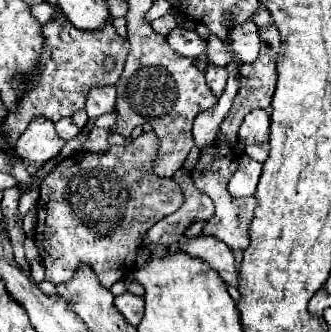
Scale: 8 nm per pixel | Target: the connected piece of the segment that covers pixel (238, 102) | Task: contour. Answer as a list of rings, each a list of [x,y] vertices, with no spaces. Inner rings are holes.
[[[270,24],[266,28],[260,28],[260,38],[262,38],[260,56],[254,62],[250,62],[250,64],[242,64],[242,68],[238,72],[240,88],[238,88],[236,100],[232,104],[232,110],[226,116],[226,120],[222,122],[222,128],[220,128],[218,138],[216,138],[216,140],[224,140],[224,144],[232,144],[232,146],[236,144],[238,130],[240,130],[242,120],[244,120],[244,116],[248,112],[252,112],[256,108],[268,108],[270,106],[270,100],[272,100],[272,94],[274,94],[274,88],[276,88],[276,58],[278,58],[282,40],[280,40],[280,34],[278,34],[278,30],[276,30],[274,24]]]

